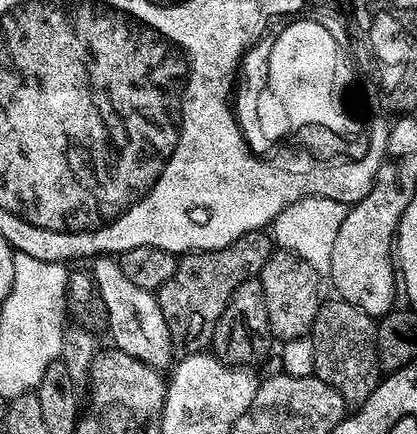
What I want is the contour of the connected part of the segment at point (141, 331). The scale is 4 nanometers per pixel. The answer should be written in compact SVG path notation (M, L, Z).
M97 255L91 264L92 280L98 286L98 294L102 294L102 302L106 302L108 315L106 332L107 335L112 335L112 340L116 343L113 345L119 351L130 354L147 364L161 366L160 364L169 363L168 365L171 365L174 345L166 326L166 318L162 318L162 310L158 306L155 295L142 290L142 286L134 286L134 282L130 282L130 278L122 274L119 259L111 255Z

